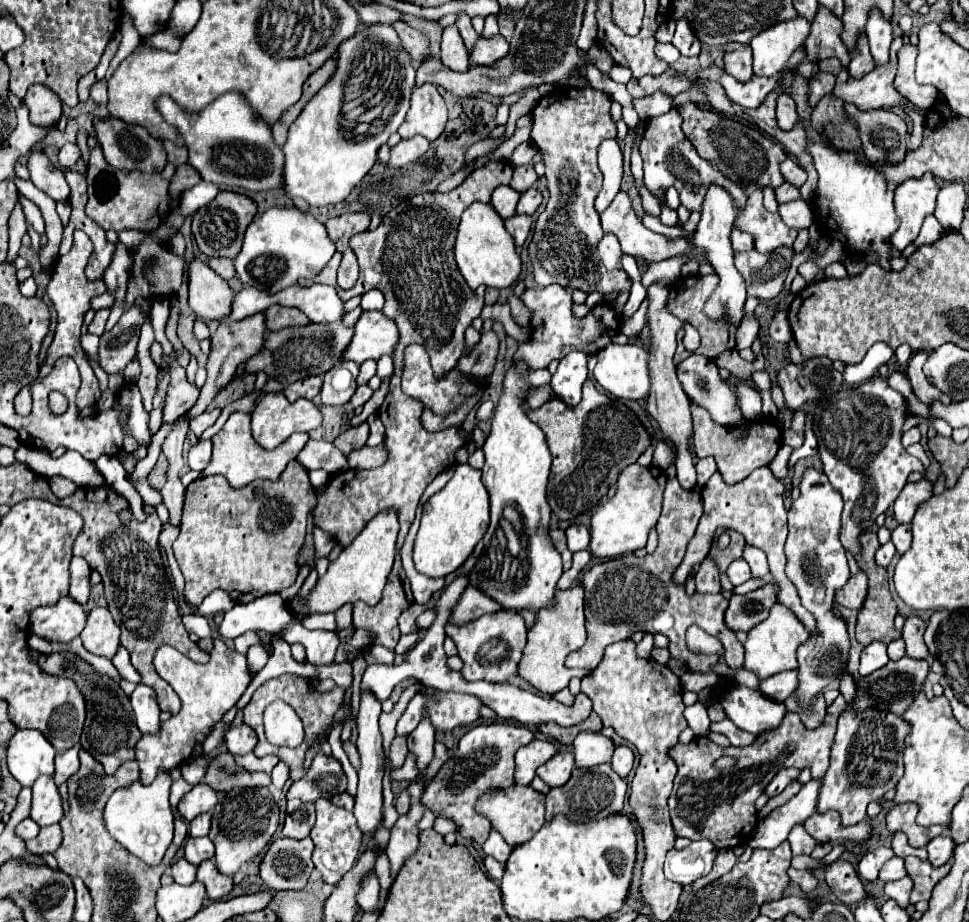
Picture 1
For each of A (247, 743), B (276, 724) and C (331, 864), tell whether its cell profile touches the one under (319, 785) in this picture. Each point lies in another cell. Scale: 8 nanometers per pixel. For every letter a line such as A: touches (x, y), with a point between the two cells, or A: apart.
A: apart
B: apart
C: touches (323, 797)

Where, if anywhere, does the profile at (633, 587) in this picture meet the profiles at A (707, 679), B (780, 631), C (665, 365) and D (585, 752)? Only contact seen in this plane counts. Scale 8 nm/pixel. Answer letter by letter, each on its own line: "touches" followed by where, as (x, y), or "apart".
A: touches (699, 672)
B: touches (743, 656)
C: touches (681, 486)
D: apart

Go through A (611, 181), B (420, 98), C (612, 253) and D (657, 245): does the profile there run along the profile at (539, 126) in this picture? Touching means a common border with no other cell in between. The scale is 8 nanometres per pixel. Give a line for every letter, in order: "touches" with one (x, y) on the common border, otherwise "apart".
A: touches (600, 172)
B: apart
C: touches (600, 259)
D: touches (600, 224)

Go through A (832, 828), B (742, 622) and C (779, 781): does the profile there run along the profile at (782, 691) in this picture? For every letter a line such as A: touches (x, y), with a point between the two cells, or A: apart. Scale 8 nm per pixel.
A: apart
B: apart
C: apart

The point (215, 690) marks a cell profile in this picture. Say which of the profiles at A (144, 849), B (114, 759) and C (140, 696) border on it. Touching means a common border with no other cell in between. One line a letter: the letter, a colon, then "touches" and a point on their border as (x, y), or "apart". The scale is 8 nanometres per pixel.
A: touches (154, 777)
B: touches (135, 746)
C: touches (155, 732)

